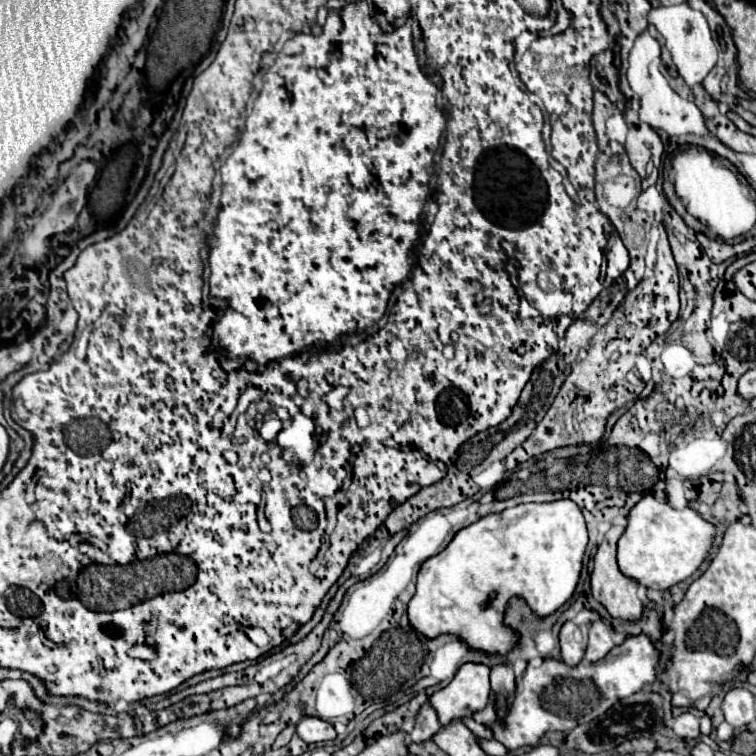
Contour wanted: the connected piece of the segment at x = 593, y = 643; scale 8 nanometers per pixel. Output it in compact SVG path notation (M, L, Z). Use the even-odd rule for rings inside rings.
M602 619L594 621L590 625L590 641L586 647L586 659L588 661L600 661L606 657L606 653L614 647L612 643L612 627L608 627Z

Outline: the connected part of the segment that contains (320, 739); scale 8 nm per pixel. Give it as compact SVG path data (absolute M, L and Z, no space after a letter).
M302 717L302 721L298 723L298 731L300 739L304 743L326 743L326 741L334 741L336 739L336 731L330 723L318 719L318 717Z

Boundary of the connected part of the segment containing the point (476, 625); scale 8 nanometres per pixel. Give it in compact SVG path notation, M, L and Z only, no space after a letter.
M560 499L560 501L552 501L552 503L524 503L524 505L516 505L516 507L510 507L502 513L492 513L492 515L486 515L482 517L480 521L460 529L456 533L456 537L450 541L450 545L438 553L436 557L430 557L418 571L418 583L416 583L416 595L412 597L412 601L408 603L408 621L410 621L410 627L424 635L426 639L434 639L438 635L454 635L458 637L460 641L464 641L468 645L468 649L472 651L482 651L484 655L500 655L504 657L508 651L512 651L516 645L518 645L518 639L520 635L506 627L504 625L504 613L506 613L506 605L512 597L520 597L526 601L526 605L532 609L532 613L540 619L552 615L554 611L558 611L572 595L574 595L574 589L578 585L578 579L580 579L580 571L582 571L582 559L584 559L584 551L586 551L586 545L588 545L588 531L586 531L586 523L584 523L584 515L582 511L578 509L578 505L574 501L568 501L568 499Z

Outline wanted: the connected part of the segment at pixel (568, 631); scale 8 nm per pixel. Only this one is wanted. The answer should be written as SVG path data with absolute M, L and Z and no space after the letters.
M566 621L562 625L562 631L560 631L562 659L570 667L576 667L582 661L582 657L584 657L584 645L578 639L578 631L582 633L582 637L586 637L586 633L588 633L586 627L576 627L572 621Z

